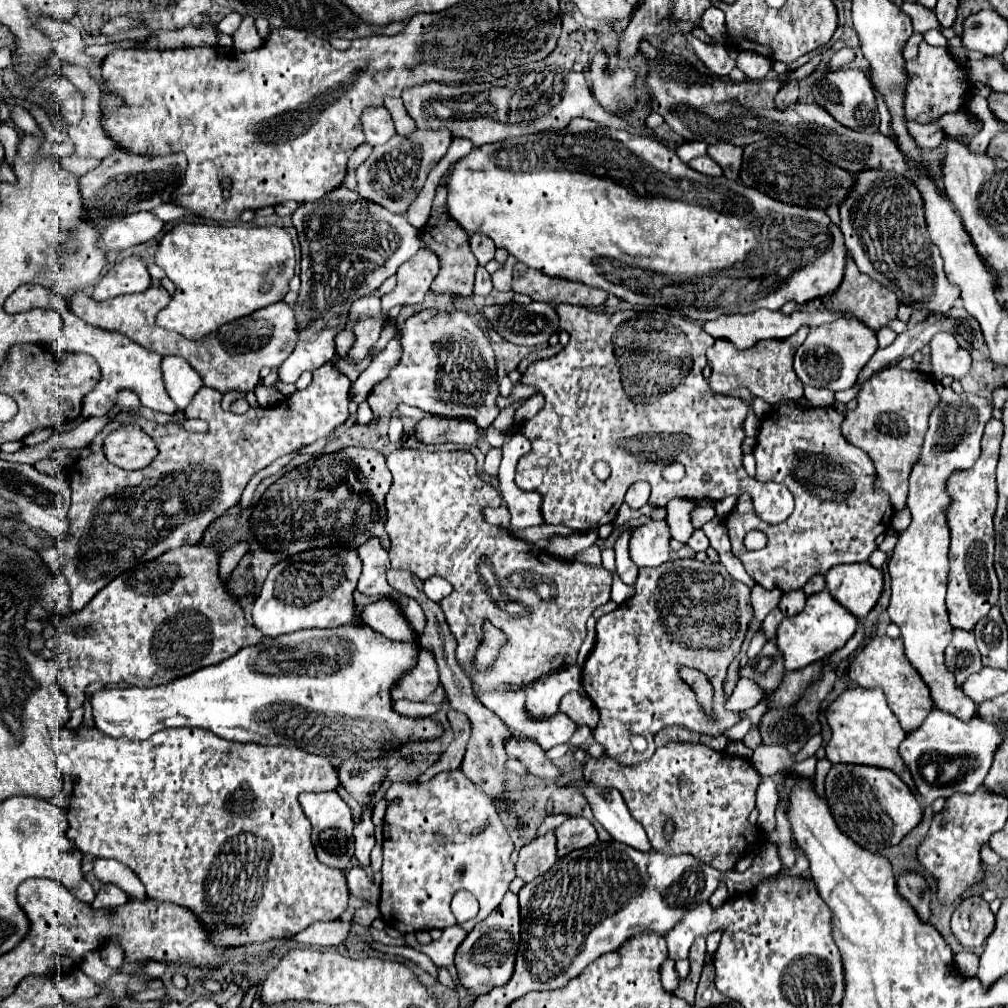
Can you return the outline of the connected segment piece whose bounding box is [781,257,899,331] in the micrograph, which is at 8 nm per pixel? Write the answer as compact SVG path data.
M849 257L847 259L847 267L845 267L845 277L843 277L843 283L837 287L835 293L823 297L823 299L815 299L811 303L785 303L781 307L783 313L793 313L797 309L801 311L821 311L821 309L839 309L839 311L851 311L857 319L861 319L863 323L867 323L873 331L879 331L883 325L887 325L889 321L893 321L897 317L897 307L899 307L899 301L895 297L895 293L875 281L871 281L867 275L863 275L857 267L855 267L855 261Z

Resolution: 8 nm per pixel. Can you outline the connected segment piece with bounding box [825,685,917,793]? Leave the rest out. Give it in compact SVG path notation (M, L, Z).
M857 685L847 689L839 699L835 699L827 707L825 715L833 731L833 737L827 743L827 759L831 763L859 763L859 765L875 765L891 769L911 787L913 793L917 793L915 783L911 779L911 771L899 755L899 743L905 739L907 733L901 729L897 717L889 709L885 695L879 687L865 689Z

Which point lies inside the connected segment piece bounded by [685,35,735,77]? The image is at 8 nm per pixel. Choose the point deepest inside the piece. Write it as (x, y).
(716, 57)

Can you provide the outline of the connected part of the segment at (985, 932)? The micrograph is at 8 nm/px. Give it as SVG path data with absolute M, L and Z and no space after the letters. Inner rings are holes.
M981 895L965 897L951 917L951 929L965 949L983 947L993 927L995 915Z

